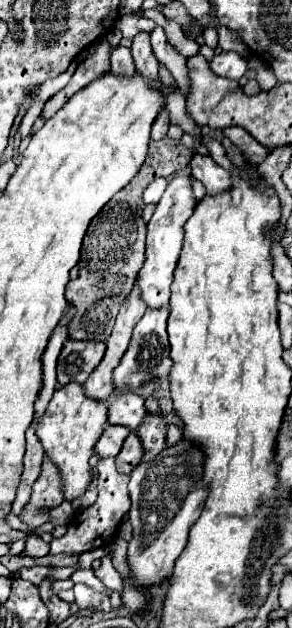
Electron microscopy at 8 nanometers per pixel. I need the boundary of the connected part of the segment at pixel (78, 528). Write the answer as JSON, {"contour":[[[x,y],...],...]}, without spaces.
{"contour":[[[101,458],[99,460],[99,498],[95,504],[91,504],[89,508],[81,510],[75,520],[71,522],[71,526],[67,528],[65,536],[55,538],[51,542],[51,554],[59,554],[59,552],[71,552],[71,554],[83,554],[87,550],[93,548],[101,548],[101,546],[109,546],[117,534],[117,526],[121,522],[121,516],[131,508],[131,498],[129,498],[129,490],[127,490],[127,482],[129,476],[119,474],[115,470],[115,460],[113,458]]]}

